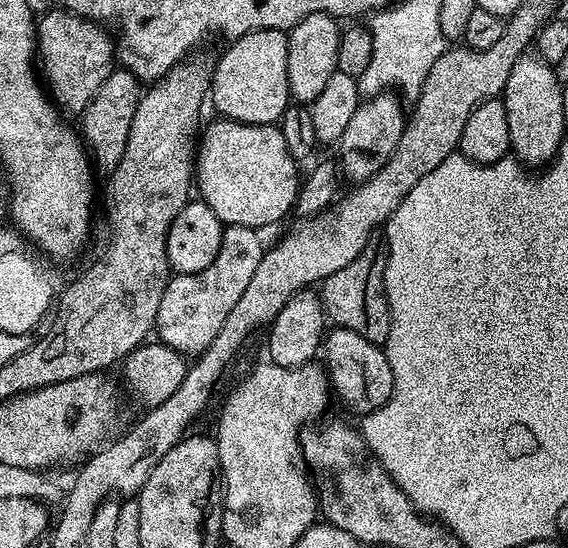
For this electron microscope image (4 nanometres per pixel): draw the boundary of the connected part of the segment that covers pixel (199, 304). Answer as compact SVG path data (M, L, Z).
M227 226L223 232L221 248L213 264L209 264L209 268L196 274L175 274L167 281L165 296L161 296L161 308L157 308L155 321L158 341L164 342L178 354L198 356L205 348L209 348L209 344L213 344L213 340L217 340L217 332L221 332L221 324L225 324L229 311L237 304L237 300L241 300L245 288L249 288L249 279L257 269L257 264L261 264L265 243L259 239L259 234L260 231L254 226Z

